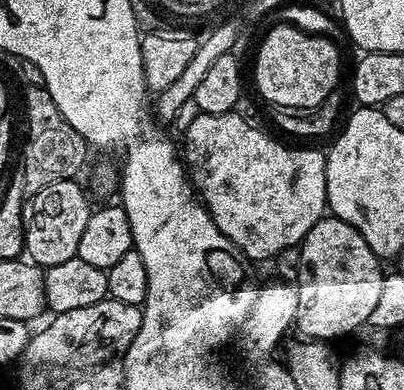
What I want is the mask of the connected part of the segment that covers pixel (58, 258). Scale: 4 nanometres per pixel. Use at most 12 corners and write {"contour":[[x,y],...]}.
{"contour":[[76,178],[32,192],[24,254],[42,269],[77,258],[91,214]]}

